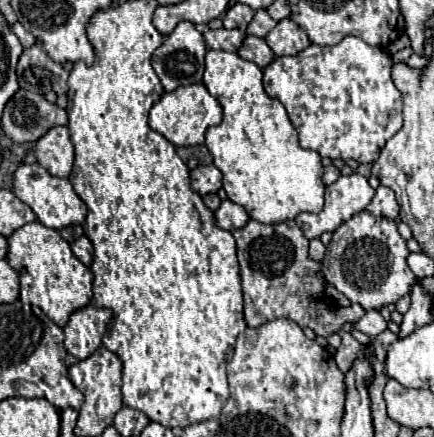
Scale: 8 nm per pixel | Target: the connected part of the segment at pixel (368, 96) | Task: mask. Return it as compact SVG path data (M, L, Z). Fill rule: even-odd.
M346 36L338 46L320 48L310 44L296 56L278 56L264 68L264 88L270 98L284 104L292 124L298 132L300 146L316 150L324 158L356 160L358 164L376 162L386 140L390 140L402 128L402 96L396 90L390 70L392 58L376 46L366 44L356 36Z

